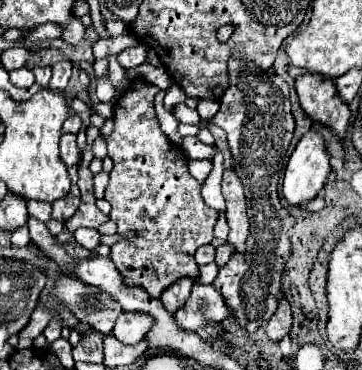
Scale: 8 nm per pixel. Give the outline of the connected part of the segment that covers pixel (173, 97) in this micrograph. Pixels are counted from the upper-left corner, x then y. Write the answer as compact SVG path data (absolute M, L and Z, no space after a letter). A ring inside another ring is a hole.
M172 85L172 87L166 91L166 97L164 97L164 109L166 109L166 111L172 111L174 105L178 105L180 101L186 101L186 93L184 93L178 85Z

